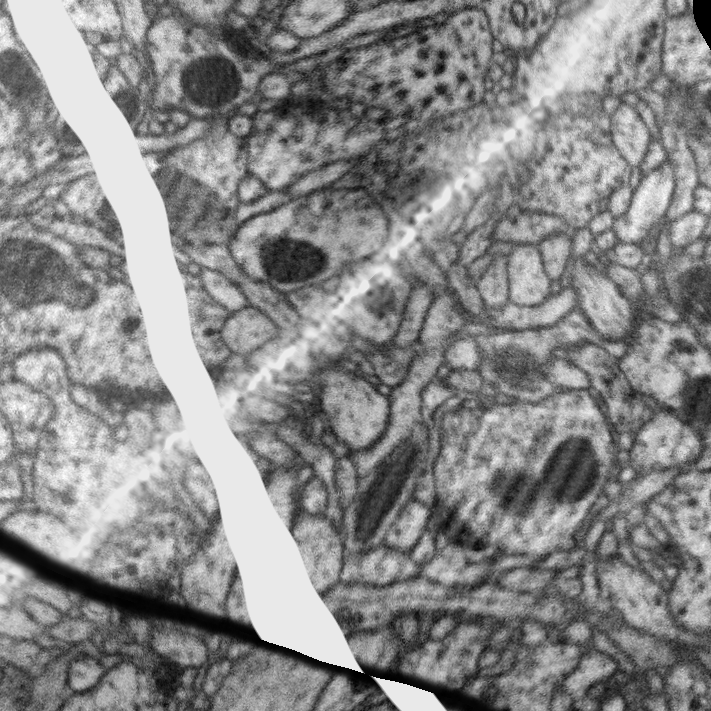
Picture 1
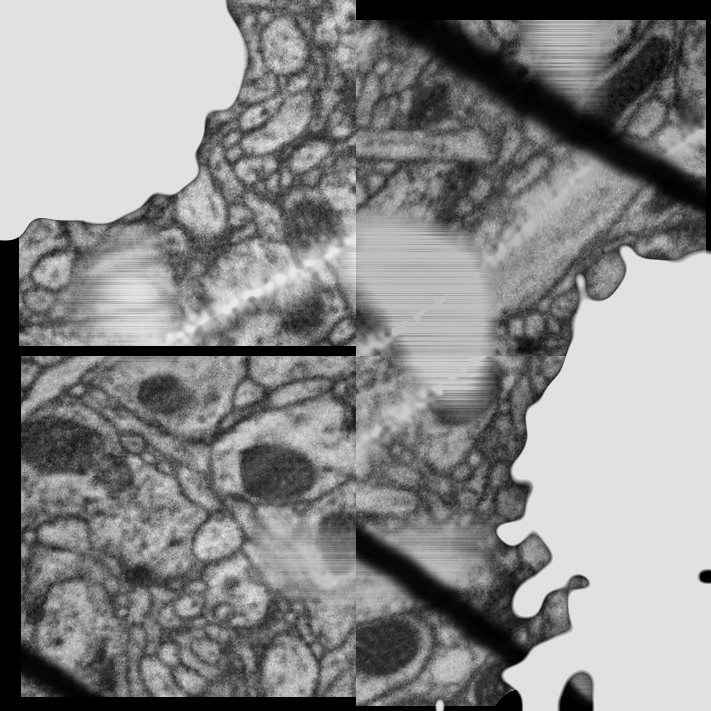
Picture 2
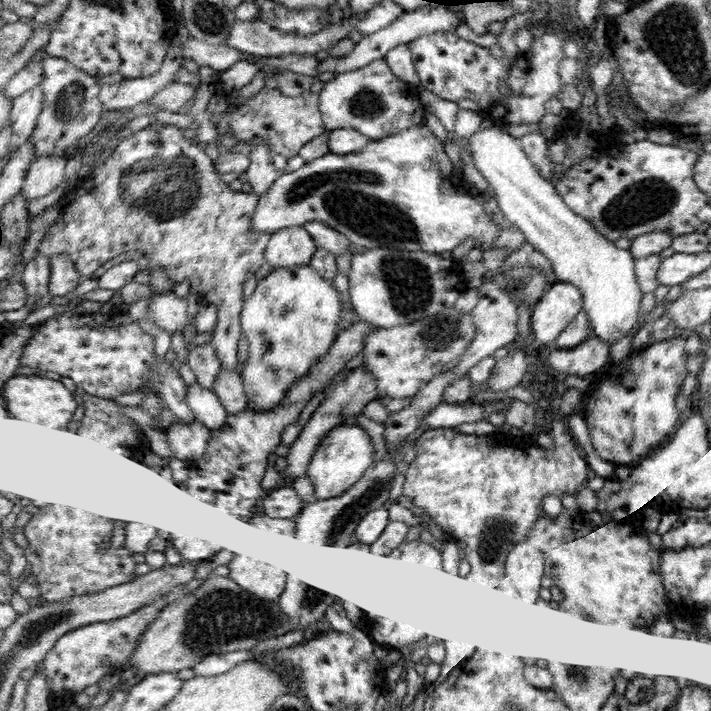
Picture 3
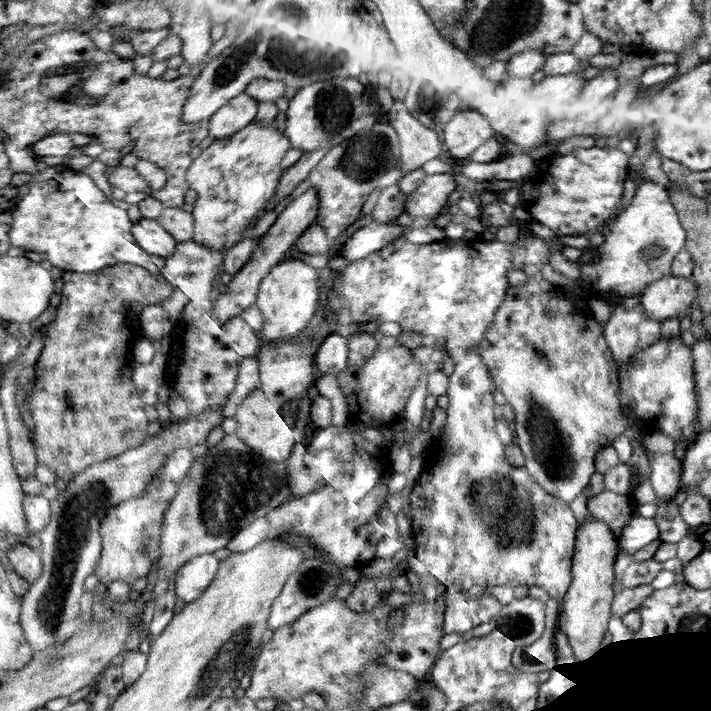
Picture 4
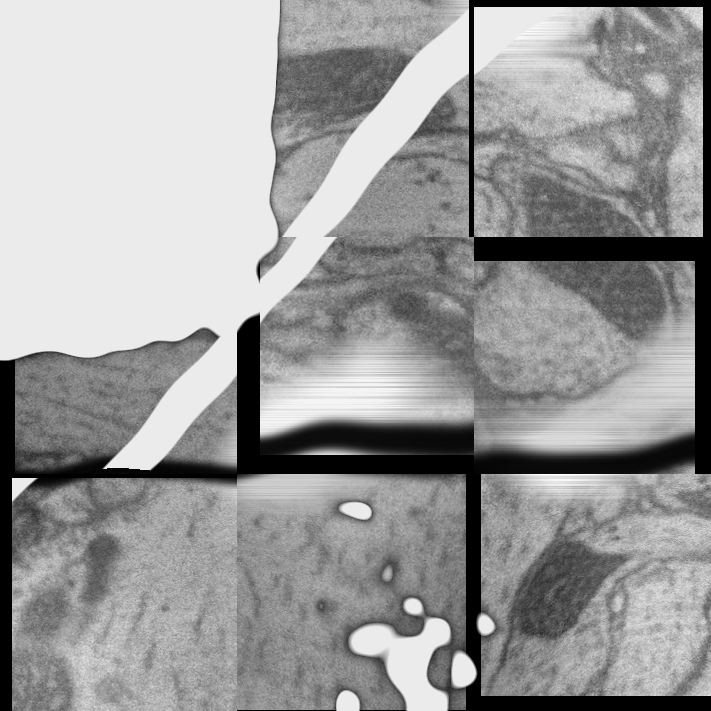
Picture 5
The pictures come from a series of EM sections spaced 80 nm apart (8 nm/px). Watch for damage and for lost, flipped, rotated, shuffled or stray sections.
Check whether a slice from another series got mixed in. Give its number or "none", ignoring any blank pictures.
5

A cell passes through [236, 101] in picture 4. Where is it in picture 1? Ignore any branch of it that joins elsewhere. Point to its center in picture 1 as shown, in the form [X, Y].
[249, 328]

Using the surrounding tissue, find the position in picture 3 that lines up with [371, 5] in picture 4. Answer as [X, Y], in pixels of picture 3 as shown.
[486, 188]

